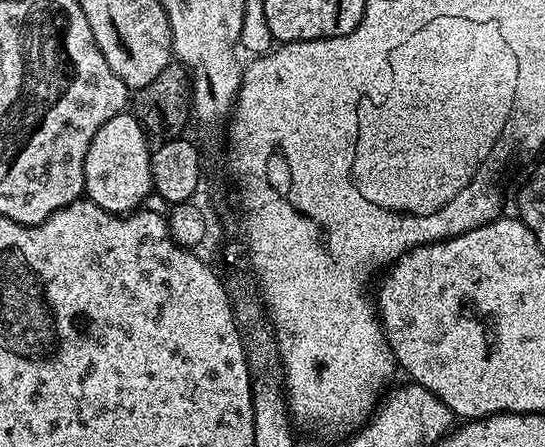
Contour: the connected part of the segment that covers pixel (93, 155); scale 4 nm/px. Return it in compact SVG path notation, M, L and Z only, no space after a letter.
M123 113L104 121L100 129L96 129L96 137L92 137L92 145L88 145L88 153L84 157L85 198L91 199L100 209L113 215L128 215L131 211L139 210L146 198L154 191L152 165L150 164L152 144L148 132L142 126L137 115Z

